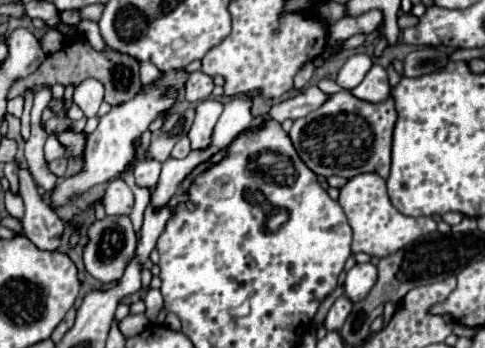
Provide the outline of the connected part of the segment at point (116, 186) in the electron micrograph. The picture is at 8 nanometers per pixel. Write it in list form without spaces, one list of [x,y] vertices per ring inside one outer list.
[[[116,177],[108,183],[102,195],[102,203],[108,215],[130,215],[134,205],[134,193],[120,177]]]

